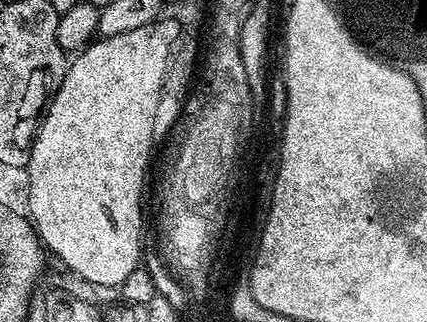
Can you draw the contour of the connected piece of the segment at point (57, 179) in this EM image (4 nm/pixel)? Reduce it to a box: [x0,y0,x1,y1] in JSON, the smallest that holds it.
[26,16,180,287]

